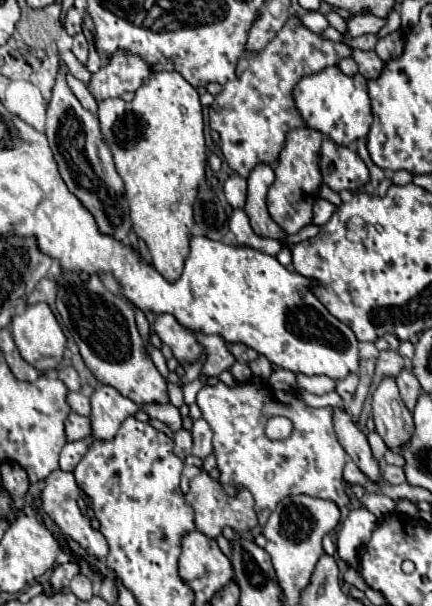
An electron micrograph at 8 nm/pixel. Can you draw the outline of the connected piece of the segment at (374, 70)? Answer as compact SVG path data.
M355 49L353 51L353 59L359 67L359 73L365 77L365 79L377 79L383 71L383 61L375 55L375 51L359 51Z

